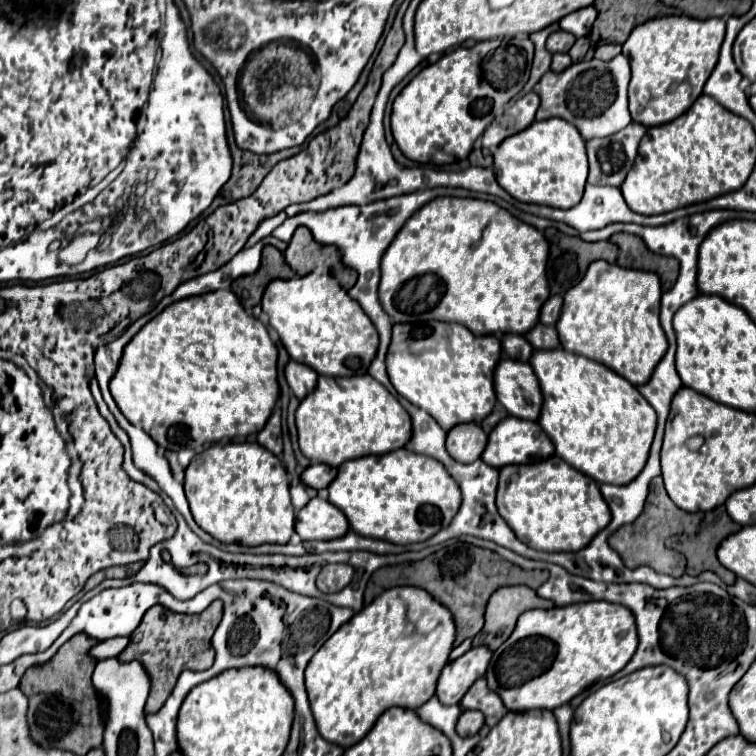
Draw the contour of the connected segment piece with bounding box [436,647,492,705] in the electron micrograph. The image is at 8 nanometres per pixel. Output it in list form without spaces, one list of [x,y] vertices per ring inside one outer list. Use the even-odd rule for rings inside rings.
[[[472,647],[460,659],[448,661],[438,679],[436,697],[444,705],[458,703],[466,695],[468,687],[472,687],[476,679],[484,677],[490,659],[492,659],[492,651],[488,647]]]

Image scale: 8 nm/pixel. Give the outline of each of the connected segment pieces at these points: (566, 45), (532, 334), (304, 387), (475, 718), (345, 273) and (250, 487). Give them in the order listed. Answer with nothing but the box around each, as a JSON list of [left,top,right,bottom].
[[546,31,576,53],[526,323,560,349],[284,361,316,399],[456,711,484,737],[284,227,356,291],[184,443,294,545]]

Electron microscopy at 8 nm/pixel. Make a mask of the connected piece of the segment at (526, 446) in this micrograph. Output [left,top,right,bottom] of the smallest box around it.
[482,417,554,467]

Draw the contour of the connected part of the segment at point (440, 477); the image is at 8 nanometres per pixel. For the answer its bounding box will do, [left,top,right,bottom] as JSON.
[328,447,462,545]

